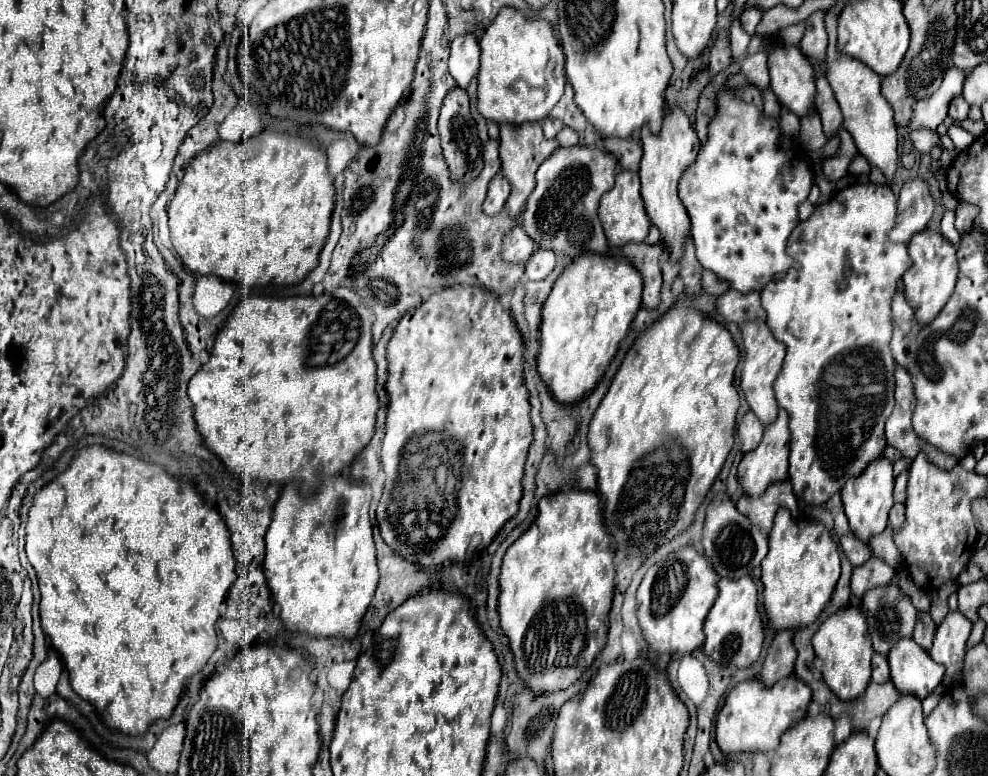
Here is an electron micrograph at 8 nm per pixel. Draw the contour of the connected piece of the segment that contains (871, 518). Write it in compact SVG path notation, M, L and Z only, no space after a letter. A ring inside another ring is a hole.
M884 456L874 460L862 474L862 478L850 478L842 488L842 504L846 518L850 522L850 530L862 542L868 542L872 536L880 534L888 526L888 514L894 506L894 474L892 462Z

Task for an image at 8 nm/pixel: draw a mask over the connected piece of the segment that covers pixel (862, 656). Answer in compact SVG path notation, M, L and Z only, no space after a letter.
M848 606L832 614L814 634L814 652L816 658L822 662L822 676L826 678L826 684L830 686L830 690L834 690L834 694L838 694L838 698L856 700L866 692L874 650L870 646L870 636L866 630L866 616L860 608Z

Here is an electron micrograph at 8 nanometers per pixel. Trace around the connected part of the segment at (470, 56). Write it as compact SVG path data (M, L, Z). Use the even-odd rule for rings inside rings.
M462 34L452 42L450 52L450 74L456 80L456 84L466 90L470 80L478 74L480 68L480 46L476 36Z

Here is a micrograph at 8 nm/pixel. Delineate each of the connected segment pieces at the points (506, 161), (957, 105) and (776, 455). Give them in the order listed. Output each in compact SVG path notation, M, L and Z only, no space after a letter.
M528 122L522 126L510 126L510 124L502 124L500 126L500 162L502 162L502 176L510 182L512 192L506 200L506 210L510 214L510 218L518 218L526 198L530 196L530 192L534 190L534 174L538 170L538 166L558 148L558 140L556 138L544 138L542 132L542 122Z
M958 96L958 98L954 98L952 102L950 102L950 118L954 118L956 122L962 122L966 116L968 116L968 102L962 98L962 96Z
M780 410L776 422L772 422L764 430L764 438L762 438L760 446L756 450L744 454L744 458L740 460L740 466L738 466L738 482L740 482L742 490L746 492L746 496L760 496L760 494L764 494L764 490L770 484L784 482L786 476L788 476L788 454L790 454L788 414L784 410Z

